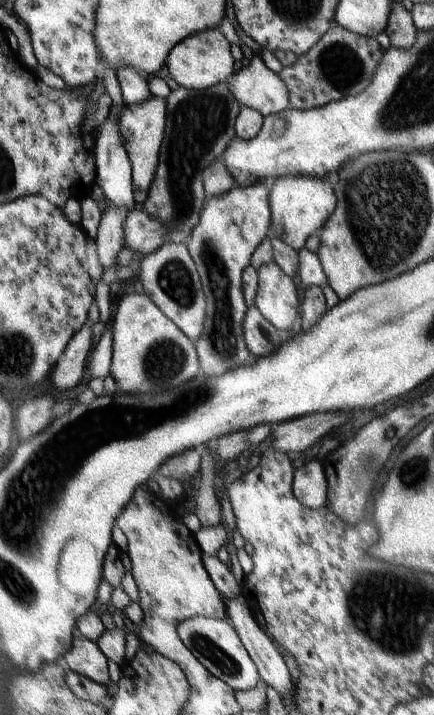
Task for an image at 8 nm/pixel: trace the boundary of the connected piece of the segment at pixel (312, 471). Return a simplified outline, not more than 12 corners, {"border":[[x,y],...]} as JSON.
{"border":[[310,460],[296,469],[291,487],[296,500],[324,507],[324,465]]}

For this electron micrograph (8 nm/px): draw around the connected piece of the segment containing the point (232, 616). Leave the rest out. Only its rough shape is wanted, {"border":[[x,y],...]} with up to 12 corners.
{"border":[[247,599],[226,602],[227,620],[260,678],[282,698],[294,693],[284,660]]}

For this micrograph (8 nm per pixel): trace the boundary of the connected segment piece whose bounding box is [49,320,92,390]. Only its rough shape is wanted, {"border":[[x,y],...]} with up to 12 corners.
{"border":[[87,320],[72,336],[49,379],[56,390],[83,380],[91,352]]}

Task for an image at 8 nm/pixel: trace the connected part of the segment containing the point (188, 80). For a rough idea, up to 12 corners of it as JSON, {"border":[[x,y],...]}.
{"border":[[219,28],[168,53],[170,78],[187,89],[228,82],[237,63]]}

